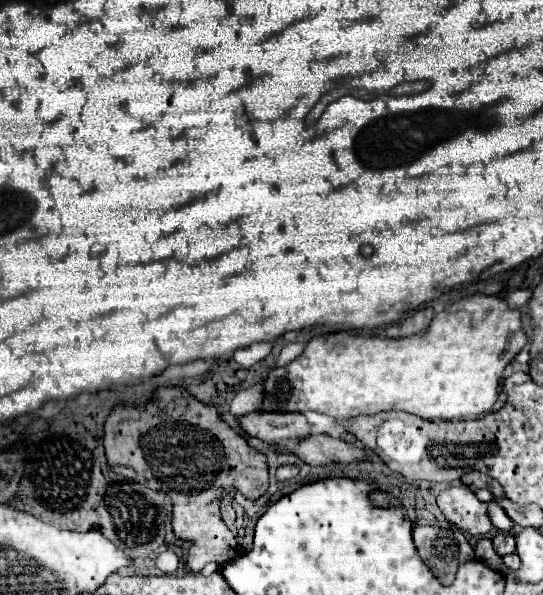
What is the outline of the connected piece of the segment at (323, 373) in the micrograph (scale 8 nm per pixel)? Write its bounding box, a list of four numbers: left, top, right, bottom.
[260,294,520,420]

